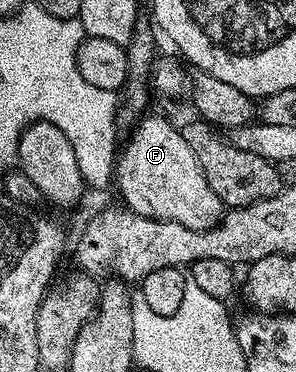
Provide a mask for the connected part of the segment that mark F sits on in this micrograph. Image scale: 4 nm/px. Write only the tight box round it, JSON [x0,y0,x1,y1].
[114,114,226,230]

